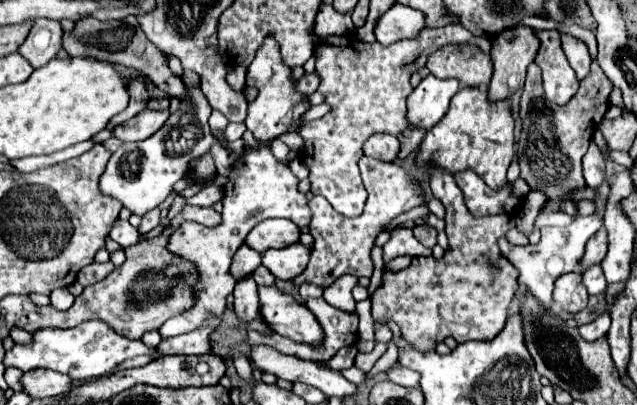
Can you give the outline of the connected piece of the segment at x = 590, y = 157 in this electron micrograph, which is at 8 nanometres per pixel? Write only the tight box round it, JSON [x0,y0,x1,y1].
[582,141,606,189]

